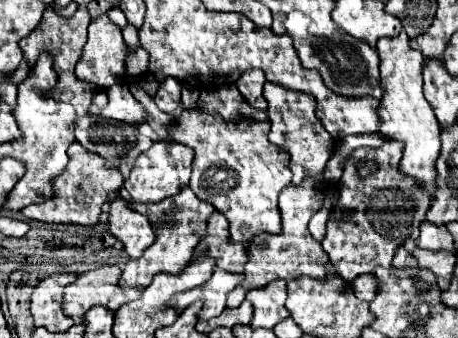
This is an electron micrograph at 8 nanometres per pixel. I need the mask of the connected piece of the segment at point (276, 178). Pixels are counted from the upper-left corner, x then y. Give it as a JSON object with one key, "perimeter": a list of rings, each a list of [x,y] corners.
{"perimeter":[[[199,107],[181,111],[169,127],[171,141],[195,151],[191,191],[227,217],[231,239],[237,243],[247,243],[259,233],[277,233],[281,229],[277,195],[285,183],[291,183],[293,175],[289,171],[289,153],[267,139],[269,127],[269,121],[225,121],[199,111]]]}

